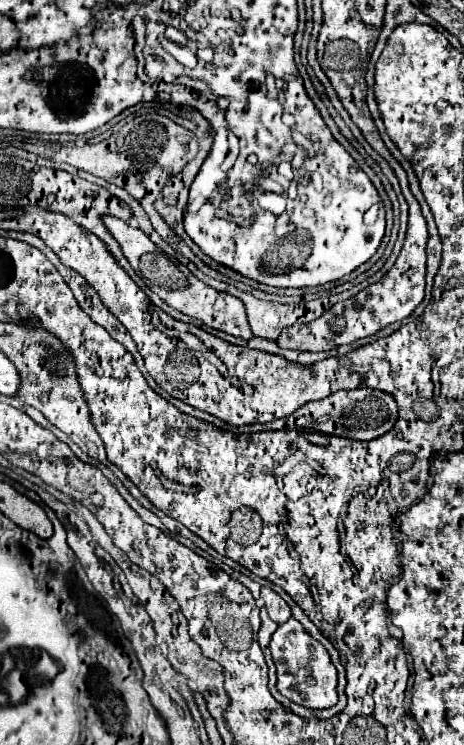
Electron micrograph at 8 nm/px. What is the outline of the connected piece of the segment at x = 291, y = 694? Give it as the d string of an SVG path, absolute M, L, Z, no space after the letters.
M291 617L277 627L269 649L277 665L277 689L287 699L311 709L325 709L337 703L337 669L327 649L317 639L313 639L297 619Z

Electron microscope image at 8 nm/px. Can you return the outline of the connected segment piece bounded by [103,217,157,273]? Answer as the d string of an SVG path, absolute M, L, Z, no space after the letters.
M105 217L103 221L105 221L105 227L113 233L113 237L119 241L125 257L131 261L131 267L139 273L139 257L143 253L153 253L157 245L139 227L127 225L117 217Z

